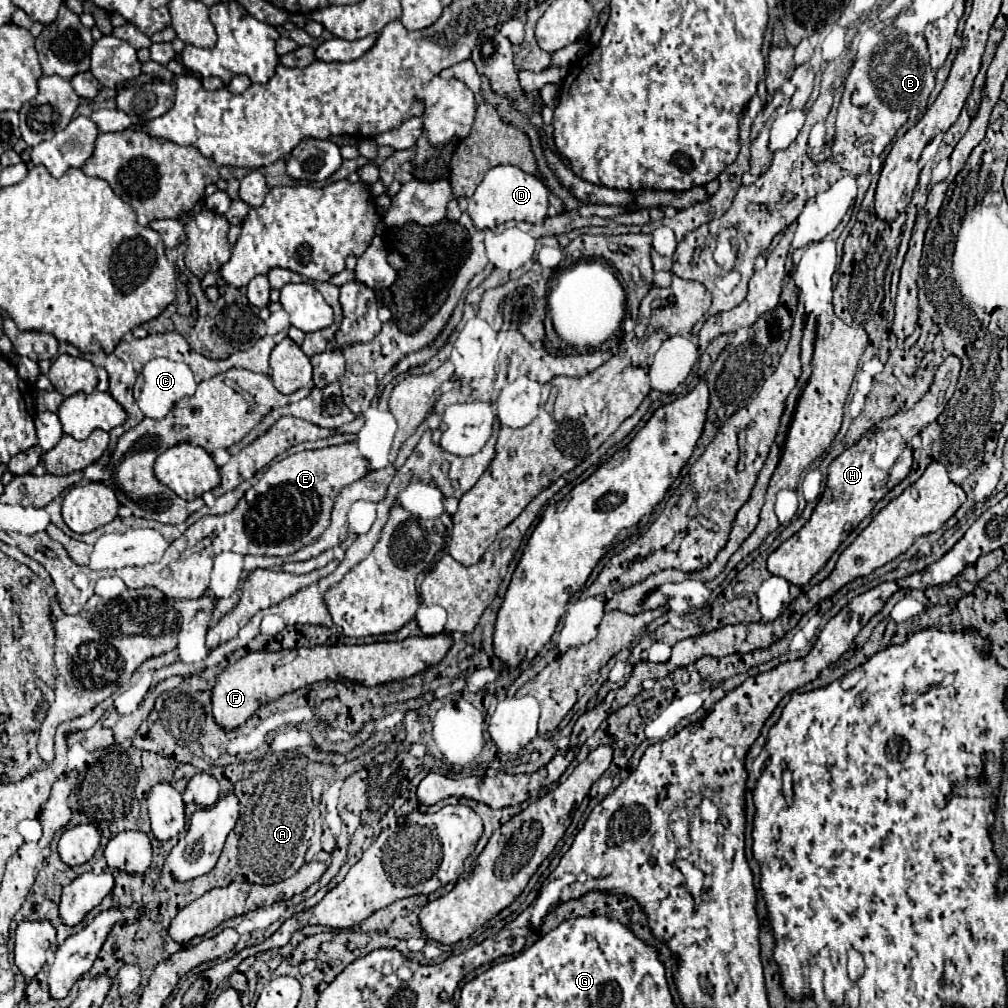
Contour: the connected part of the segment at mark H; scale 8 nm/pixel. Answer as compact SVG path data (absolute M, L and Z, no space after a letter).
M873 431L863 435L853 447L845 449L837 459L831 461L827 473L825 491L811 515L799 533L781 543L767 559L767 571L771 575L787 579L791 585L805 585L809 579L827 563L833 551L845 541L845 537L873 511L875 503L895 485L895 479L889 473L881 471L873 461L875 437Z

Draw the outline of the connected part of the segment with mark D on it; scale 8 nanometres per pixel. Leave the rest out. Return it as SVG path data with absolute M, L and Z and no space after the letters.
M497 165L489 169L479 183L477 191L469 199L469 217L473 219L477 229L495 229L507 221L527 221L527 223L543 223L549 207L549 191L547 187L531 173L521 171L515 165Z

